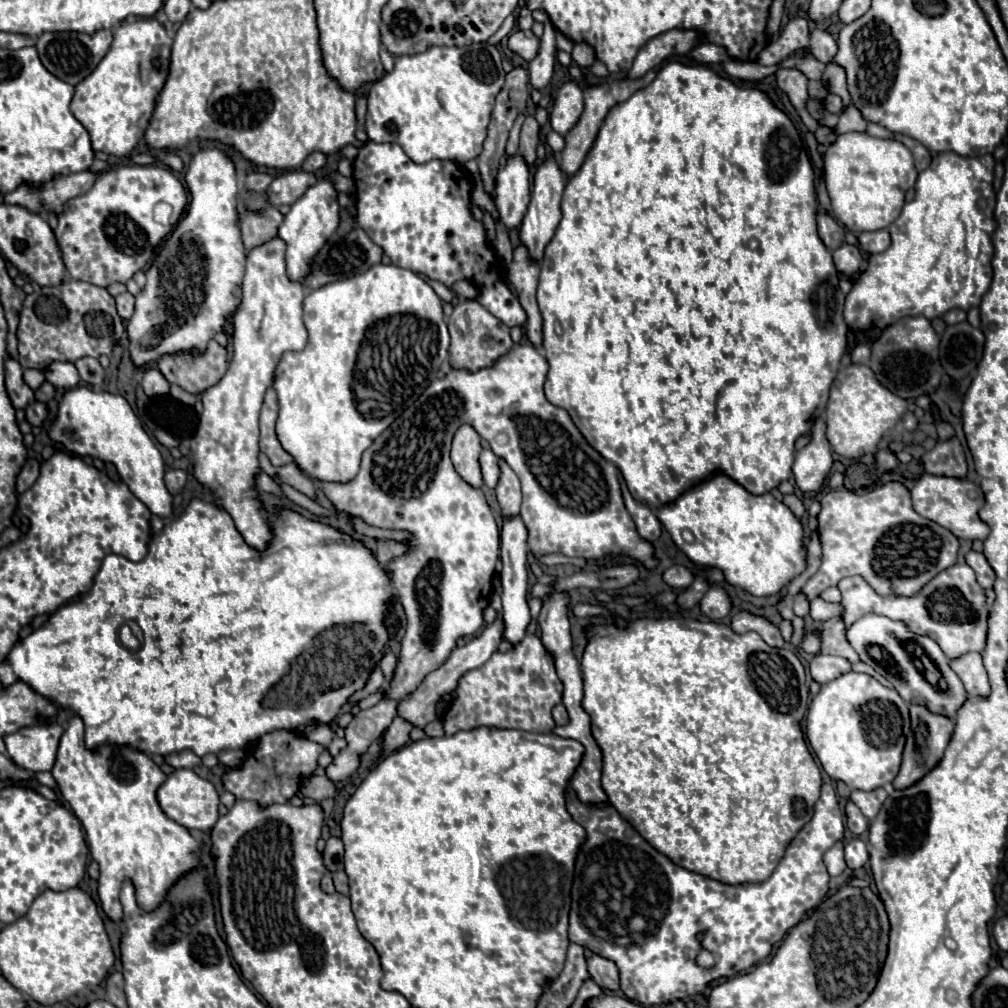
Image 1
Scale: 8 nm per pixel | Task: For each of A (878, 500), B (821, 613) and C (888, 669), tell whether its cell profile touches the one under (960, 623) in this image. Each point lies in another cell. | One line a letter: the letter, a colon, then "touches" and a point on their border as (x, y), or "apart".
A: touches (893, 593)
B: touches (843, 608)
C: touches (905, 627)

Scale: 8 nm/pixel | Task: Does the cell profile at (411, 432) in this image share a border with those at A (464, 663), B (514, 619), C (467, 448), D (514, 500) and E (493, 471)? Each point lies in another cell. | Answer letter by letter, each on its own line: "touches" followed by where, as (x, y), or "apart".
A: touches (424, 679)
B: touches (526, 534)
C: touches (450, 453)
D: touches (518, 480)
E: touches (493, 451)

